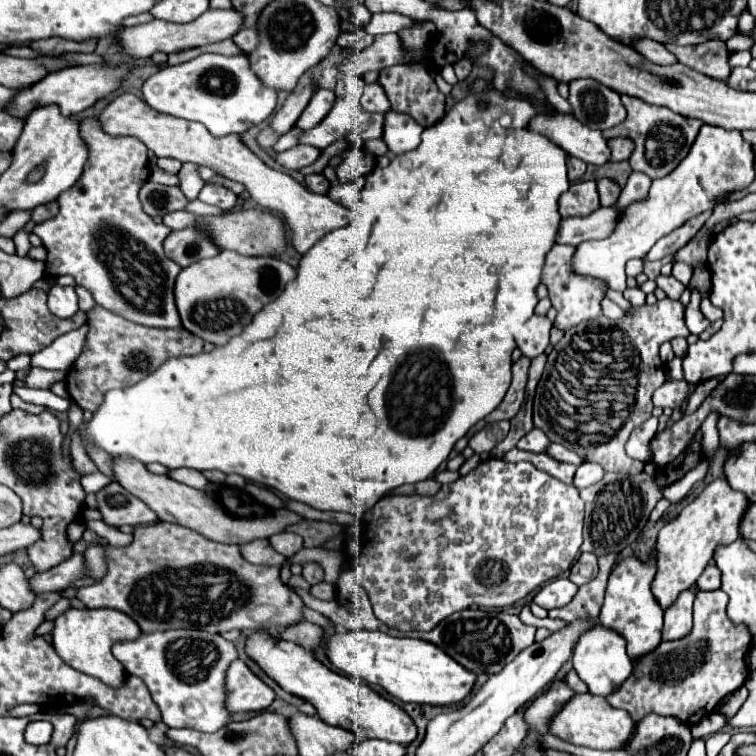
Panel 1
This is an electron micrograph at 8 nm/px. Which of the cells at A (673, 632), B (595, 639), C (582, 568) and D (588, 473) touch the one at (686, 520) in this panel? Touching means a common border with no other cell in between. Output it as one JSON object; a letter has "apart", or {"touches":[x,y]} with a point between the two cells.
{"A":{"touches":[676,598]},"B":"apart","C":"apart","D":"apart"}

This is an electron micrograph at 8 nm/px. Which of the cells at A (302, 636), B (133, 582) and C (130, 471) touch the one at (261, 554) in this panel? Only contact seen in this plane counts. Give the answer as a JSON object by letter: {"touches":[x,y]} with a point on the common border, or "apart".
{"A":"apart","B":{"touches":[244,557]},"C":{"touches":[252,540]}}

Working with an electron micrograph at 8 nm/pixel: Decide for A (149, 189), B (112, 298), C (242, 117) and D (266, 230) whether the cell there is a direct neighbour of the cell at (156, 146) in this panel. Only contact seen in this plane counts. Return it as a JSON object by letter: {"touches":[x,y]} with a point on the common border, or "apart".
{"A":"apart","B":{"touches":[122,136]},"C":{"touches":[189,120]},"D":{"touches":[269,212]}}

